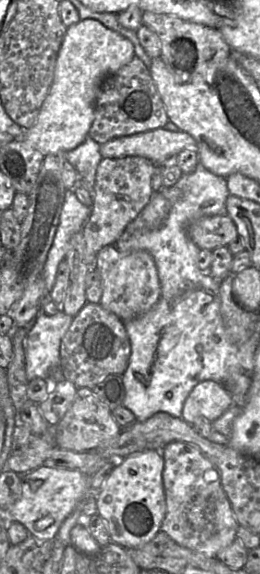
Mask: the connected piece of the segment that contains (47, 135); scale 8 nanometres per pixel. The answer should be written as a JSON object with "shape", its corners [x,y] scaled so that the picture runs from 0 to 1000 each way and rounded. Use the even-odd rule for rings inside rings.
{"shape":[[[308,33],[258,47],[219,96],[204,141],[138,211],[92,228],[85,240],[62,242],[92,242],[169,272],[288,260],[338,237],[388,146],[515,98],[508,73],[377,35]]]}

